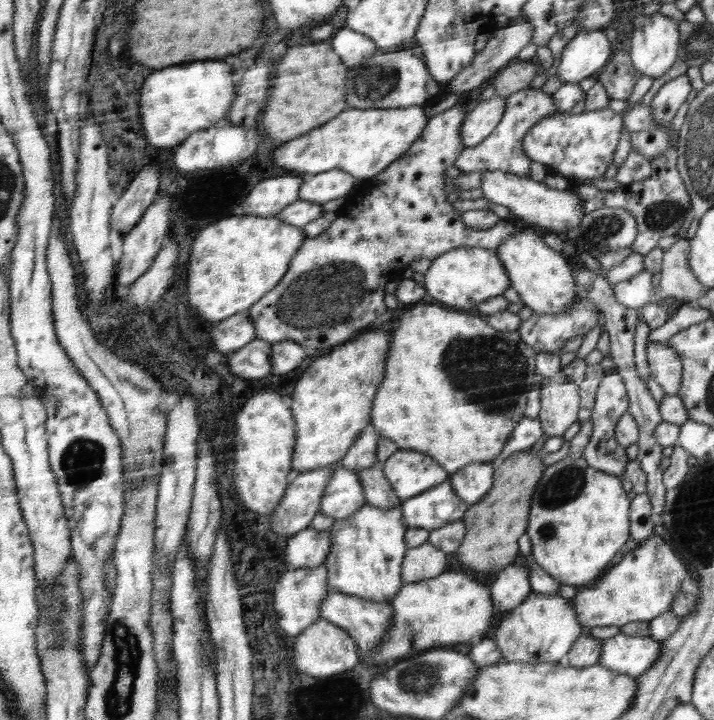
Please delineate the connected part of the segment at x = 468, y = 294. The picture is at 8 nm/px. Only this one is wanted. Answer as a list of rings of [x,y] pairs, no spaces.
[[[459,247],[432,261],[430,269],[424,274],[424,283],[423,288],[430,297],[458,309],[468,310],[482,305],[482,302],[487,302],[490,298],[505,295],[512,286],[512,279],[496,251]]]

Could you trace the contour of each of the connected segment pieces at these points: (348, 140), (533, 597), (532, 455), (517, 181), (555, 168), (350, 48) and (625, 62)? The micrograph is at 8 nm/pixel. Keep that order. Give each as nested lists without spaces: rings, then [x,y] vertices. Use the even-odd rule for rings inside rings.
[[[412,105],[401,109],[348,108],[338,114],[326,126],[314,130],[304,138],[285,142],[274,152],[274,162],[280,168],[298,170],[300,174],[325,173],[342,169],[360,180],[376,177],[389,168],[428,128],[430,116],[424,105]]]
[[[532,591],[520,606],[502,614],[491,637],[500,649],[503,660],[536,664],[564,659],[580,634],[580,616],[570,606],[570,599],[563,598],[560,594],[549,595]]]
[[[528,448],[520,453],[514,453],[502,461],[502,464],[495,465],[494,486],[480,503],[470,505],[462,518],[466,532],[456,550],[458,552],[456,557],[464,568],[470,568],[482,578],[495,578],[519,556],[518,538],[526,530],[532,494],[546,470],[547,466],[542,461],[546,454],[544,449],[530,451]]]
[[[482,170],[482,188],[483,196],[488,198],[494,204],[507,206],[512,212],[514,218],[525,225],[544,230],[546,233],[555,233],[562,237],[569,231],[577,230],[583,220],[584,205],[582,197],[576,191],[570,189],[557,190],[546,187],[542,181],[536,181],[529,176],[518,176],[502,170]]]
[[[610,106],[590,112],[585,110],[579,114],[566,111],[550,118],[542,118],[526,133],[525,153],[534,162],[548,166],[551,173],[562,174],[568,179],[596,179],[613,164],[623,120],[622,114],[614,112]]]
[[[344,27],[336,36],[334,36],[333,49],[341,55],[341,60],[344,62],[344,70],[348,70],[346,66],[358,66],[364,60],[372,58],[376,52],[374,41],[362,34]]]
[[[621,49],[605,66],[602,74],[596,77],[612,100],[626,101],[634,90],[638,75],[637,67],[630,58],[630,50]]]

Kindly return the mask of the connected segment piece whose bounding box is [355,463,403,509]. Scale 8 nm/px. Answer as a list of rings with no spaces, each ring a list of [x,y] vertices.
[[[377,463],[366,470],[356,470],[355,472],[360,475],[361,482],[364,483],[367,504],[382,509],[401,507],[403,501],[398,498],[385,477],[382,464]]]

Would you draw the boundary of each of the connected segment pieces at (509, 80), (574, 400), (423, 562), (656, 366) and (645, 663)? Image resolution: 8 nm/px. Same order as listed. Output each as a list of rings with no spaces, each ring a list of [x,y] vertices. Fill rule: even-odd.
[[[517,60],[508,64],[496,74],[492,86],[498,97],[506,98],[519,90],[530,87],[534,76],[541,72],[541,67],[534,60]]]
[[[559,372],[544,378],[540,385],[541,419],[544,432],[550,437],[563,436],[564,432],[580,420],[580,386]]]
[[[426,542],[416,548],[408,548],[404,564],[401,566],[401,575],[405,583],[429,581],[440,577],[448,566],[447,552]]]
[[[647,340],[646,362],[665,394],[676,395],[682,386],[683,365],[680,356],[668,344]]]
[[[621,630],[614,637],[602,640],[598,664],[635,677],[652,669],[660,660],[664,642],[646,635],[630,635]]]

